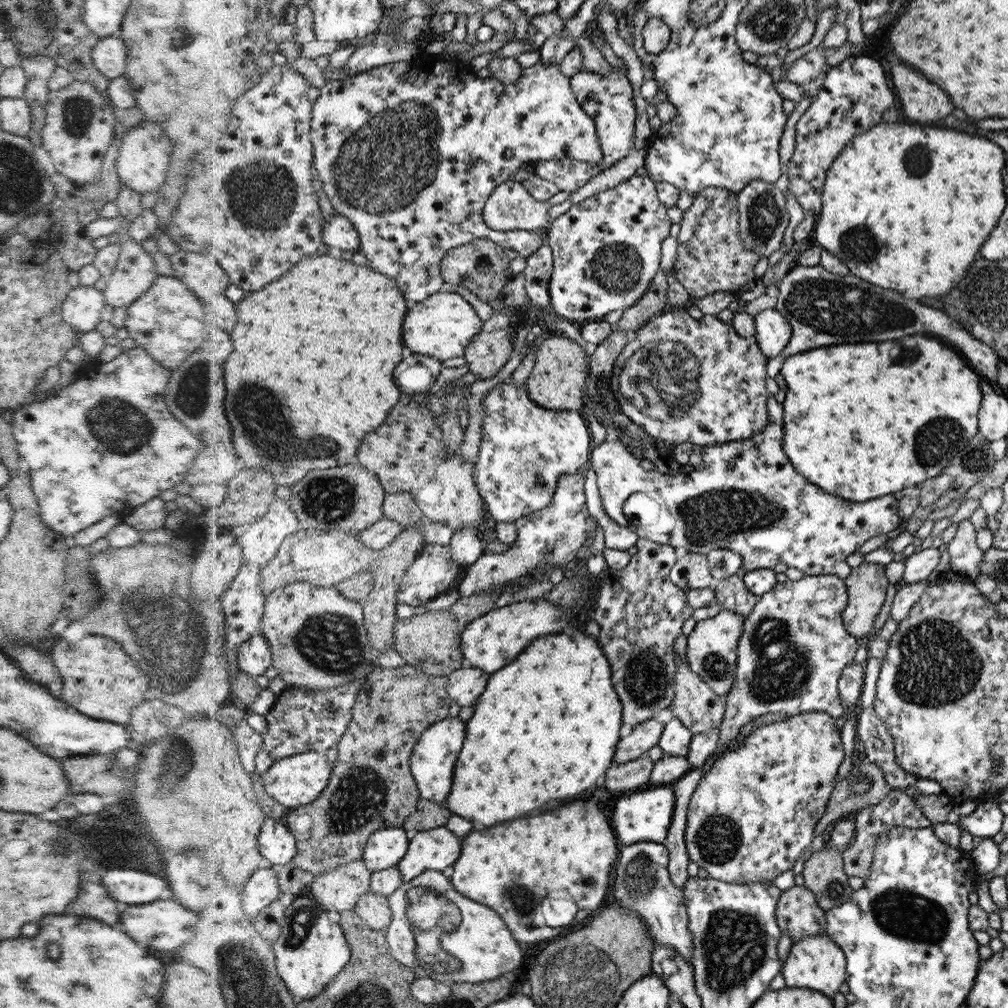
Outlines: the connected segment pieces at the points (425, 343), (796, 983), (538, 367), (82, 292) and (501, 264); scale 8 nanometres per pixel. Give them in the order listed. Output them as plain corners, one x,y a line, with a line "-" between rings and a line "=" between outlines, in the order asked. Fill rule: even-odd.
445,288
411,306
404,325
404,338
416,354
426,354
442,361
458,358
466,353
467,346
481,332
483,321
474,308
460,294
=
820,934
795,941
782,968
786,988
809,989
832,998
847,980
847,955
830,936
=
553,336
544,339
535,357
532,373
526,380
532,400
548,410
578,411
582,406
582,386
588,376
584,348
569,337
=
79,285
67,294
61,313
63,319
81,334
96,329
103,319
105,305
103,291
93,286
=
490,239
474,240
467,245
452,249
443,260
443,275
448,285
464,286
472,294
476,294
482,302
490,303
495,298
500,298
501,290
507,289
508,283
514,274
510,269
510,258
504,253
505,248
499,247
-
488,264
489,272
481,273
478,265

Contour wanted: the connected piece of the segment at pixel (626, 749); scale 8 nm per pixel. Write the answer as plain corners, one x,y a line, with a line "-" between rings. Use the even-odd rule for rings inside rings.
654,718
636,724
632,732
618,742
615,759
617,764
627,763
642,756
649,748
659,743
664,724

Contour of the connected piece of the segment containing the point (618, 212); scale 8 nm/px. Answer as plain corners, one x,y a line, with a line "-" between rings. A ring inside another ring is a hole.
632,176
622,184
599,192
554,219
547,228
545,240
552,249
553,271
549,282
552,313
580,324
602,320
608,312
630,309
644,297
658,273
662,242
673,225
662,206
657,185
650,176

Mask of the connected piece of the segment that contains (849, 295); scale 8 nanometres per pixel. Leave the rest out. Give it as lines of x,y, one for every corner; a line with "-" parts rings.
797,263
780,280
779,294
775,309
782,311
792,327
788,344
778,356
766,363
769,377
779,379
783,363
789,356
830,344
860,344
860,342
880,342
896,340
908,334
934,334
956,346
966,361
988,381
997,380
996,364
1002,361
991,346
973,336
962,324
942,310
934,310
918,304
916,300
906,300
902,294
880,288
867,279
853,274
846,276
832,274
819,264
807,267

